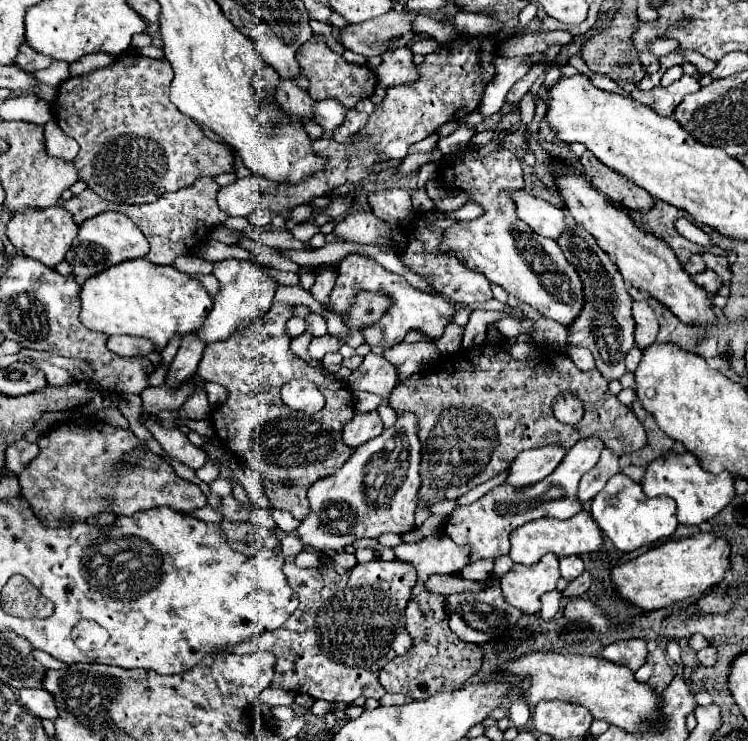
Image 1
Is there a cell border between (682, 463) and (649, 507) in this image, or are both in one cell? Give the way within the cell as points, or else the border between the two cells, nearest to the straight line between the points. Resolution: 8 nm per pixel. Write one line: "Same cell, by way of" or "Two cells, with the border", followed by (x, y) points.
Two cells, with the border (640, 483), (643, 487), (643, 492), (649, 498), (668, 496), (669, 498), (675, 500), (676, 515), (680, 523)

